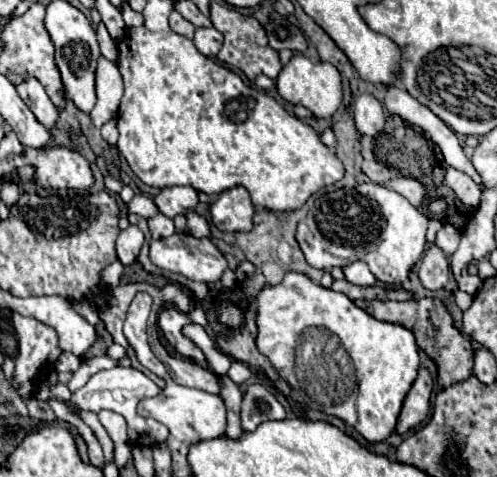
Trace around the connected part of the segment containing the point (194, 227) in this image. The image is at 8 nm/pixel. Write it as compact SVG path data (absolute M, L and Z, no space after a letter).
M195 211L185 214L187 220L187 231L194 237L201 238L209 235L209 223L207 219L203 219L201 215L197 215Z

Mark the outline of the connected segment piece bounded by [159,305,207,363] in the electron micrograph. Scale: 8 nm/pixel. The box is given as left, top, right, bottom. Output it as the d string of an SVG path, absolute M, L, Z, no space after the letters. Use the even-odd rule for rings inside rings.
M195 305L195 309L191 309L189 313L181 313L177 309L165 309L159 313L159 327L165 335L165 339L181 353L191 357L197 363L205 363L205 355L203 351L183 335L183 327L191 325L191 323L199 323L199 325L207 325L205 319L205 311Z

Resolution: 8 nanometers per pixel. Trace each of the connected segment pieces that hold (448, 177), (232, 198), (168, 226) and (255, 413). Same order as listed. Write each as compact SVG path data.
M447 167L445 173L445 185L449 185L453 189L453 193L457 195L457 199L469 207L479 207L481 201L481 189L475 187L473 179L463 175L461 171L455 171L451 167Z
M245 187L223 191L211 205L211 221L219 231L249 231L253 227L253 203Z
M157 213L155 217L149 219L149 231L153 235L153 239L161 239L161 237L171 237L175 233L175 225L169 217L165 217L163 213Z
M251 385L243 395L241 423L245 431L255 431L263 421L285 419L283 405L263 385Z

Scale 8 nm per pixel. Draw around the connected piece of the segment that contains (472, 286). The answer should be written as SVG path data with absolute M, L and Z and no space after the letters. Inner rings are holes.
M463 271L459 277L457 277L457 285L461 291L469 293L469 295L475 295L475 291L481 287L481 279L477 275L469 275L467 271Z

